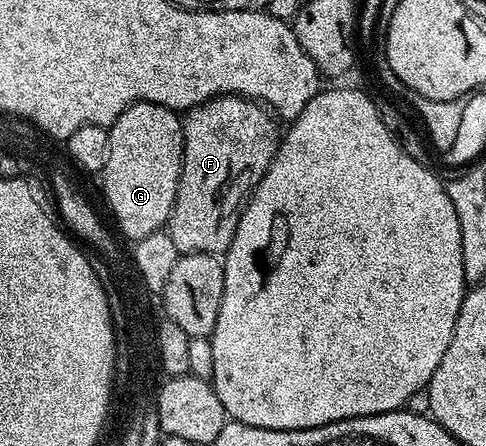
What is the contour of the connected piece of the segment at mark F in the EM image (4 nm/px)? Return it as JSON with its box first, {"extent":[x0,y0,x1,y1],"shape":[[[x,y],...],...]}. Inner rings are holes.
{"extent":[166,96,282,256],"shape":[[[216,96],[187,109],[182,123],[184,157],[180,163],[180,181],[166,230],[170,238],[174,238],[174,246],[182,254],[201,252],[220,256],[228,251],[234,230],[240,221],[241,209],[248,203],[249,196],[275,158],[282,136],[279,131],[276,133],[277,121],[273,113],[265,105],[247,100],[245,96]]]}

